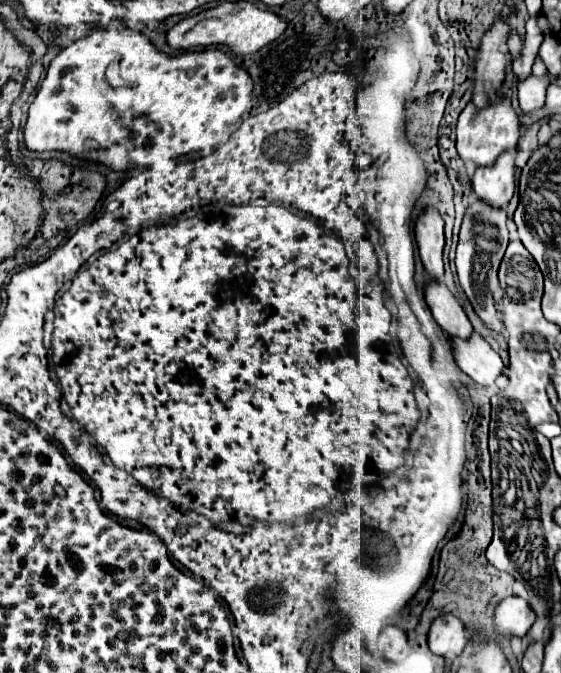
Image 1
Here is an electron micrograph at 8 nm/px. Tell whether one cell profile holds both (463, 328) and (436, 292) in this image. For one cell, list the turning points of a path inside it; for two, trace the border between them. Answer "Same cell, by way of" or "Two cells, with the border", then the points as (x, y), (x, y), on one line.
Same cell, by way of (449, 311)

